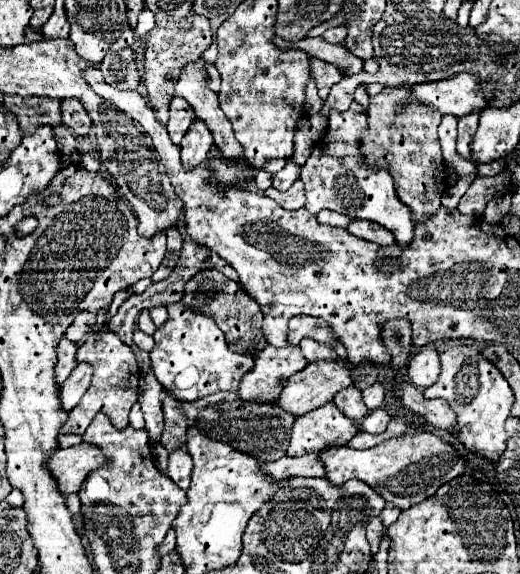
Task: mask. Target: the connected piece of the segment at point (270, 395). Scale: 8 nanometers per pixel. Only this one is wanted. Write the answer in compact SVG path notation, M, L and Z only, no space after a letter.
M266 346L256 356L256 366L248 372L238 388L238 396L250 402L276 402L284 388L284 382L304 370L308 360L300 346Z

